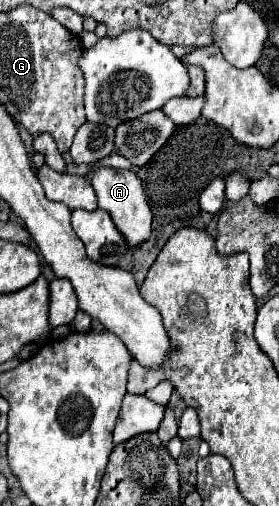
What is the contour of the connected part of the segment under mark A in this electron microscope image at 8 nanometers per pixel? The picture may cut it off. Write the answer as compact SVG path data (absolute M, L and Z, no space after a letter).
M99 168L93 174L91 180L97 198L99 198L99 208L107 210L113 218L113 224L117 226L117 230L121 232L121 236L125 238L129 248L135 248L139 244L143 244L145 240L149 240L151 236L151 208L147 204L145 198L145 190L141 186L141 180L137 178L137 174L133 174L131 170L115 170L115 168Z

